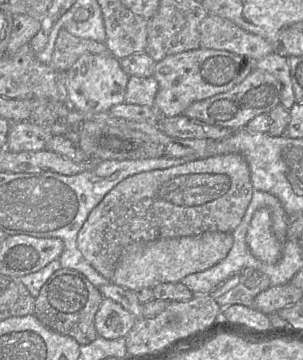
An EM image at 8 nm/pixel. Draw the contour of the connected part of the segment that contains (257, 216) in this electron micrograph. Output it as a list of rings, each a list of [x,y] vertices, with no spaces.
[[[259,208],[253,214],[246,242],[251,253],[262,262],[275,264],[280,260],[283,243],[274,234],[272,217],[267,208]]]

